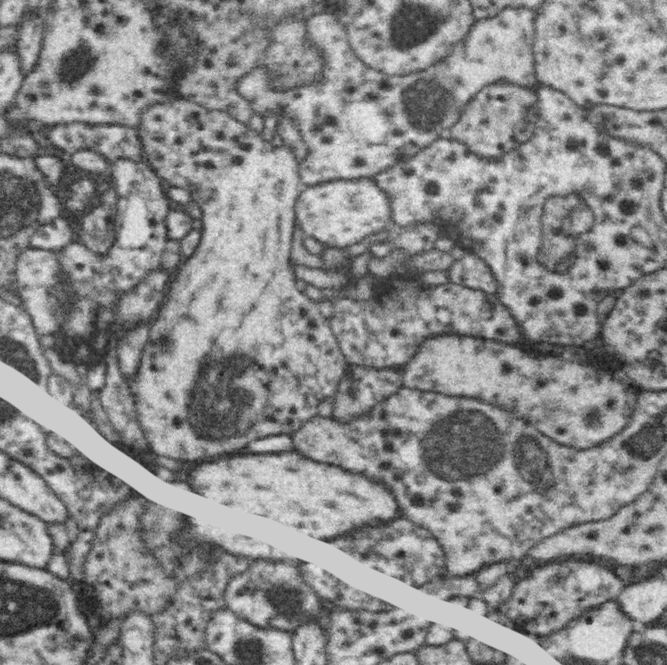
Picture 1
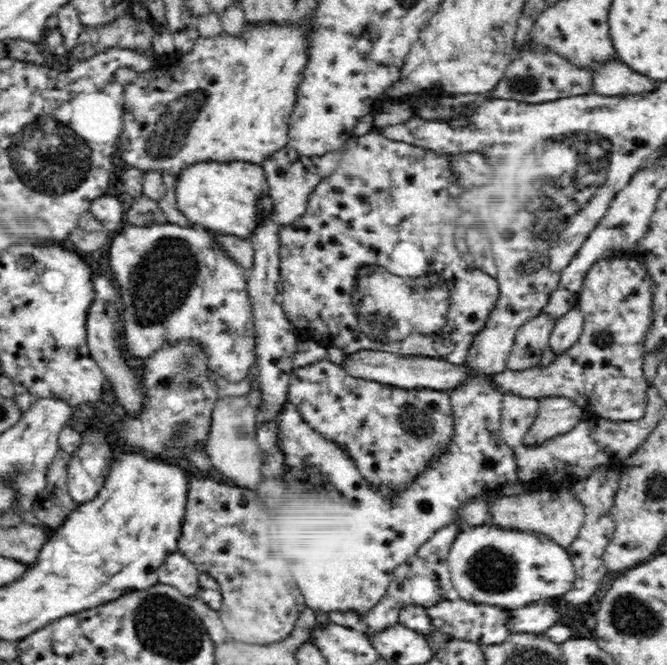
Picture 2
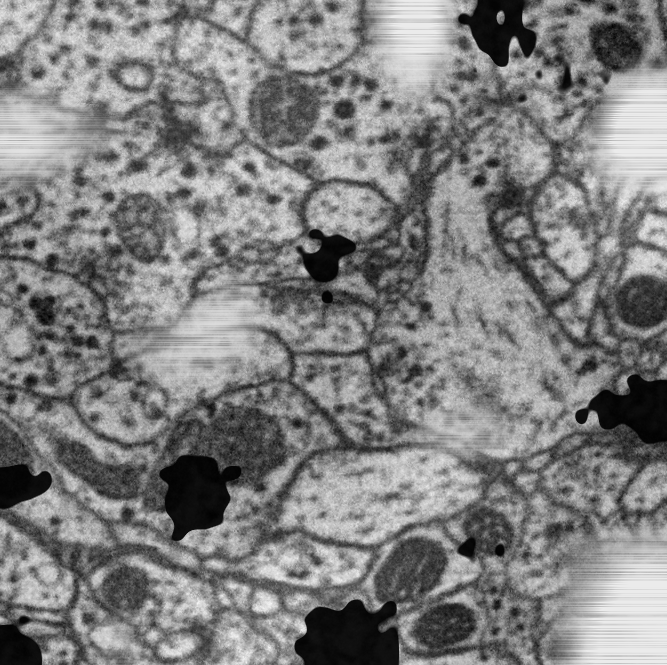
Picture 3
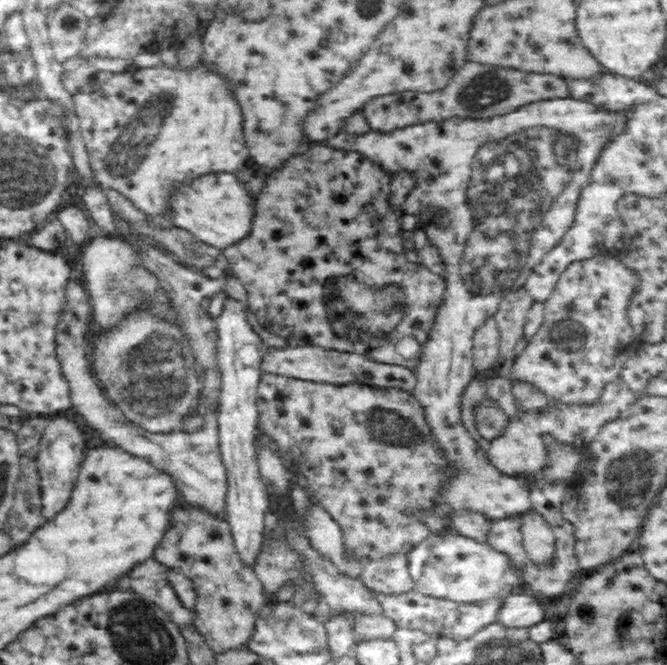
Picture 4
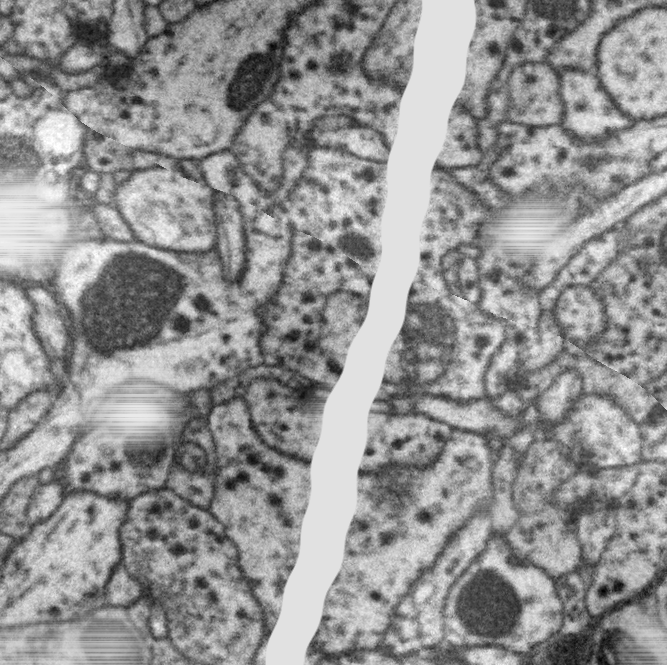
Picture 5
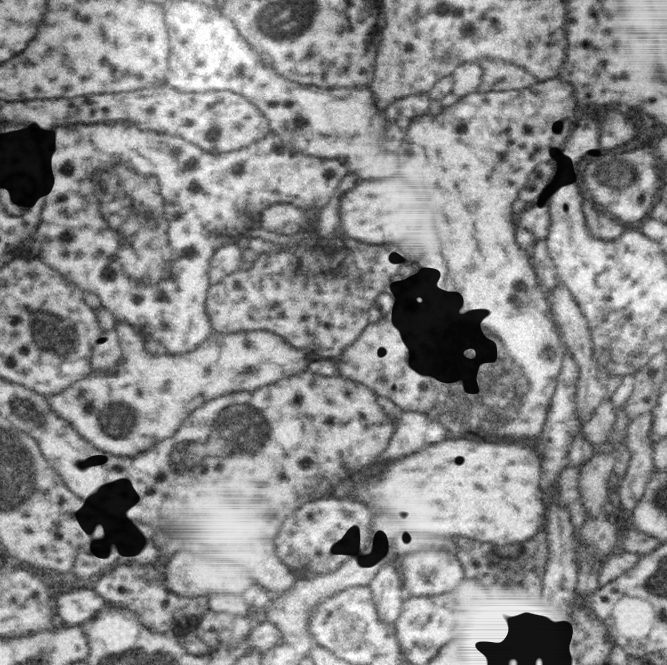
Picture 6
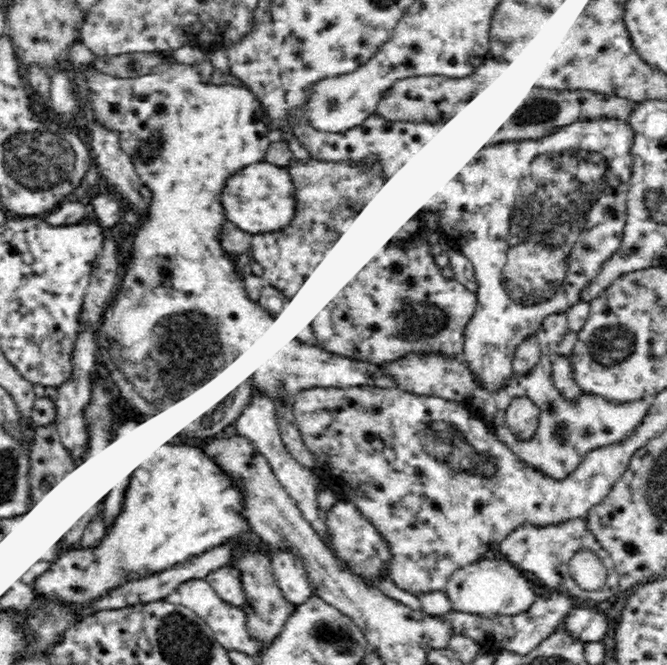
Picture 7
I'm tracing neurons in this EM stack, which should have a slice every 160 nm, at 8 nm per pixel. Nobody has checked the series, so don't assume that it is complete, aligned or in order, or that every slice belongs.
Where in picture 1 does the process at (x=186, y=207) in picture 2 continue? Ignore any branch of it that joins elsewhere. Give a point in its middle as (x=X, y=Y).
(x=340, y=213)

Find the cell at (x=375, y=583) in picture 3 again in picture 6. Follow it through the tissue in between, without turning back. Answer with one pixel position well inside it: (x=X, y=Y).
(x=430, y=573)

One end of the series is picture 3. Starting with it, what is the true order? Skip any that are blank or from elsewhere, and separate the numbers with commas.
3, 1, 6, 7, 4, 2, 5

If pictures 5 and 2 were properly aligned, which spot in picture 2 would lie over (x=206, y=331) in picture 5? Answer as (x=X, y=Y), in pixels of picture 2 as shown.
(x=242, y=306)

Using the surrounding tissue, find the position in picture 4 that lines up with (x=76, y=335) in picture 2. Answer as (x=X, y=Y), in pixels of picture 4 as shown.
(x=41, y=341)

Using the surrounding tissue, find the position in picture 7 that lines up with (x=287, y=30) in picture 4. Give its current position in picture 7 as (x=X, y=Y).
(x=315, y=15)

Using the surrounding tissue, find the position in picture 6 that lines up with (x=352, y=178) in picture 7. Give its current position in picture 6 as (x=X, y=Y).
(x=301, y=191)

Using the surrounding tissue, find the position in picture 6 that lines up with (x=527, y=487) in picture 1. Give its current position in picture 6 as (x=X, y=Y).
(x=181, y=485)

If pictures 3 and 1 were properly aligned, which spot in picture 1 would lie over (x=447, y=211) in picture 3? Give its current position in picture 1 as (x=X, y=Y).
(x=260, y=212)

